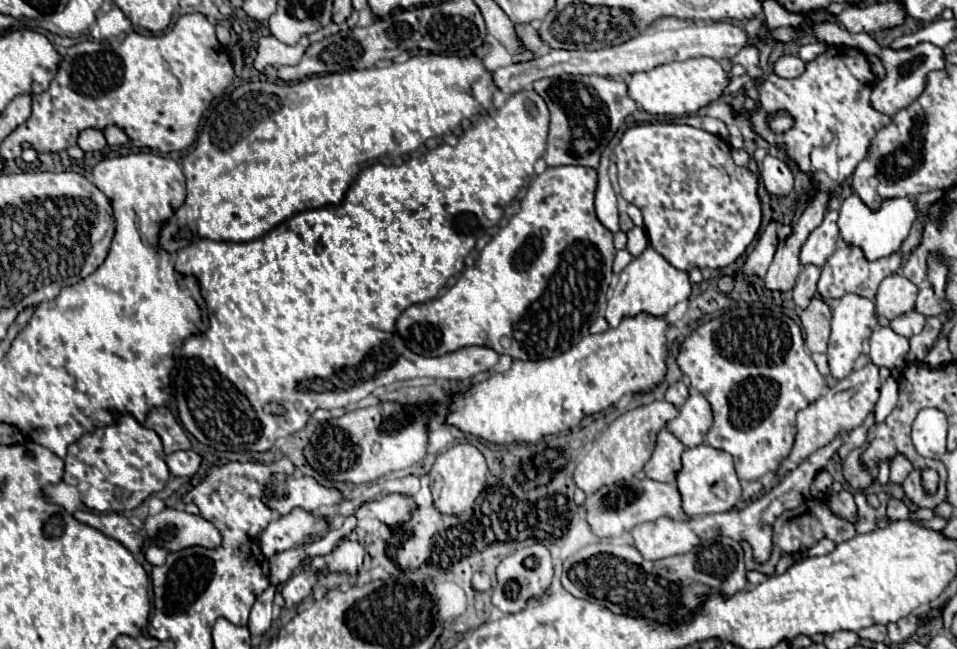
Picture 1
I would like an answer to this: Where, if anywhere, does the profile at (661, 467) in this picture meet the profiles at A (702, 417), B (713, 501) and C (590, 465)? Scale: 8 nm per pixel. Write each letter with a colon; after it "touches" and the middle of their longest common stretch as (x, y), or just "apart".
A: touches (676, 437)
B: touches (681, 465)
C: touches (654, 447)

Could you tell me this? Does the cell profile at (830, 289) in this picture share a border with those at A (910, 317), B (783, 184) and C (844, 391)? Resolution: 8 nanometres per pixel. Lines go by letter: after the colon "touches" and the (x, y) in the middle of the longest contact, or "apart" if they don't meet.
A: apart
B: apart
C: apart

